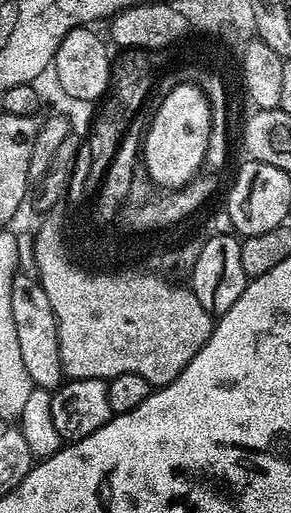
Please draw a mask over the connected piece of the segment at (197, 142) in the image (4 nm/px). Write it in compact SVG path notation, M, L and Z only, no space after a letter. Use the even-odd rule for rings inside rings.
M182 83L171 90L155 111L141 144L140 160L159 189L182 188L203 171L208 148L210 102L196 83Z

